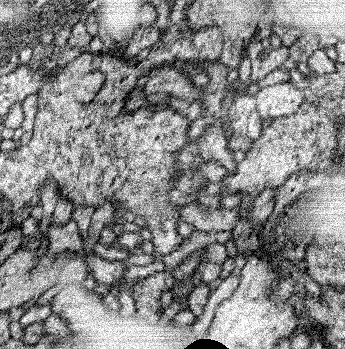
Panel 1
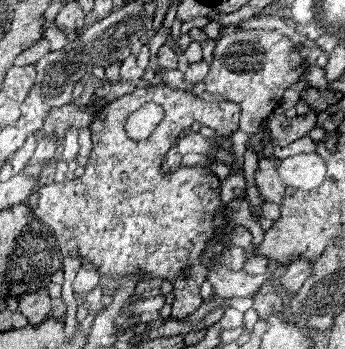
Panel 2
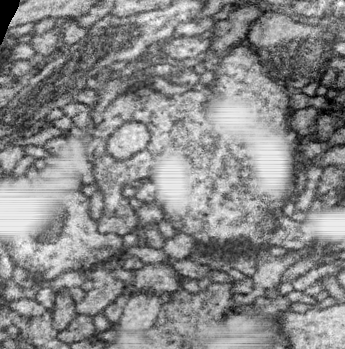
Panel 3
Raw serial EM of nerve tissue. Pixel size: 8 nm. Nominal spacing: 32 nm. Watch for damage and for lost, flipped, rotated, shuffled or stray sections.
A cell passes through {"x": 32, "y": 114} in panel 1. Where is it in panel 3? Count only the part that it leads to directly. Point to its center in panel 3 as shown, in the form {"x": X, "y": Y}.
{"x": 161, "y": 85}

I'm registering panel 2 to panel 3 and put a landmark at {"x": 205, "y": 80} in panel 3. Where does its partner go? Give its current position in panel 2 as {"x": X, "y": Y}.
{"x": 72, "y": 176}

